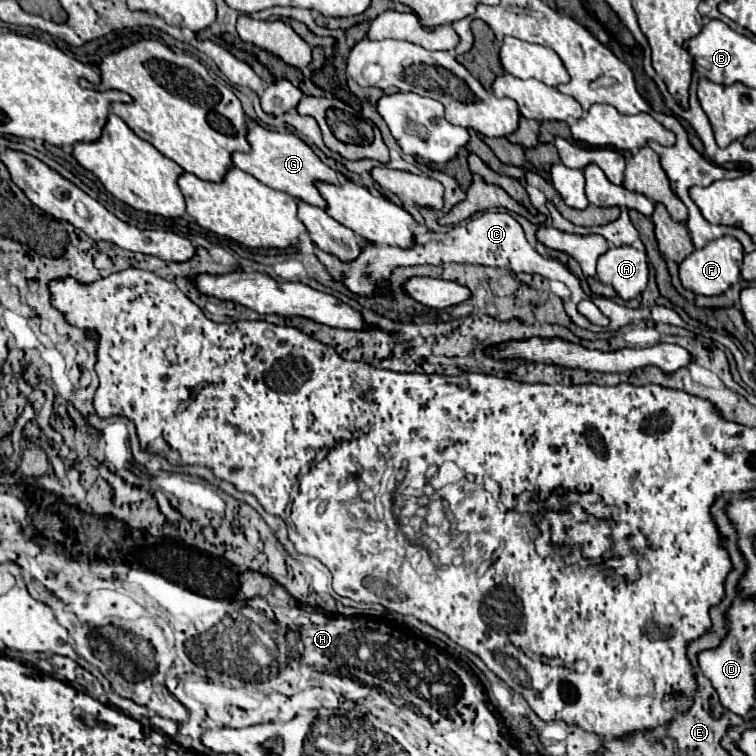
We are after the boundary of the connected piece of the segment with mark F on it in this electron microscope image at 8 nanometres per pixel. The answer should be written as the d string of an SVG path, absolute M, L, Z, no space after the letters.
M720 237L710 241L706 247L696 249L690 257L680 263L680 281L694 295L722 295L730 285L740 281L740 261L744 257L742 245L732 237Z

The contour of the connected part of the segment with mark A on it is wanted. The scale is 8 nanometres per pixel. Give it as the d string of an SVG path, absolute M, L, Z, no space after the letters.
M612 247L598 259L598 279L612 285L624 301L638 297L646 289L648 275L646 253L634 247Z

